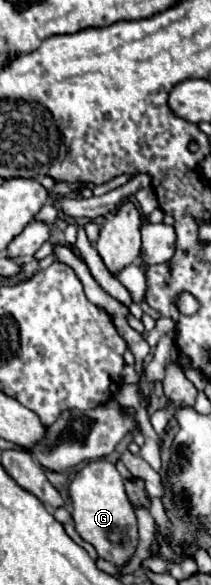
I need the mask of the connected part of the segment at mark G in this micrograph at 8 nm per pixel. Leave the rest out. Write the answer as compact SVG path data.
M106 459L86 463L74 475L68 491L72 499L72 519L78 535L94 545L98 557L114 565L128 563L138 545L138 525L134 507L130 505L124 491L124 479L120 477L114 463Z

